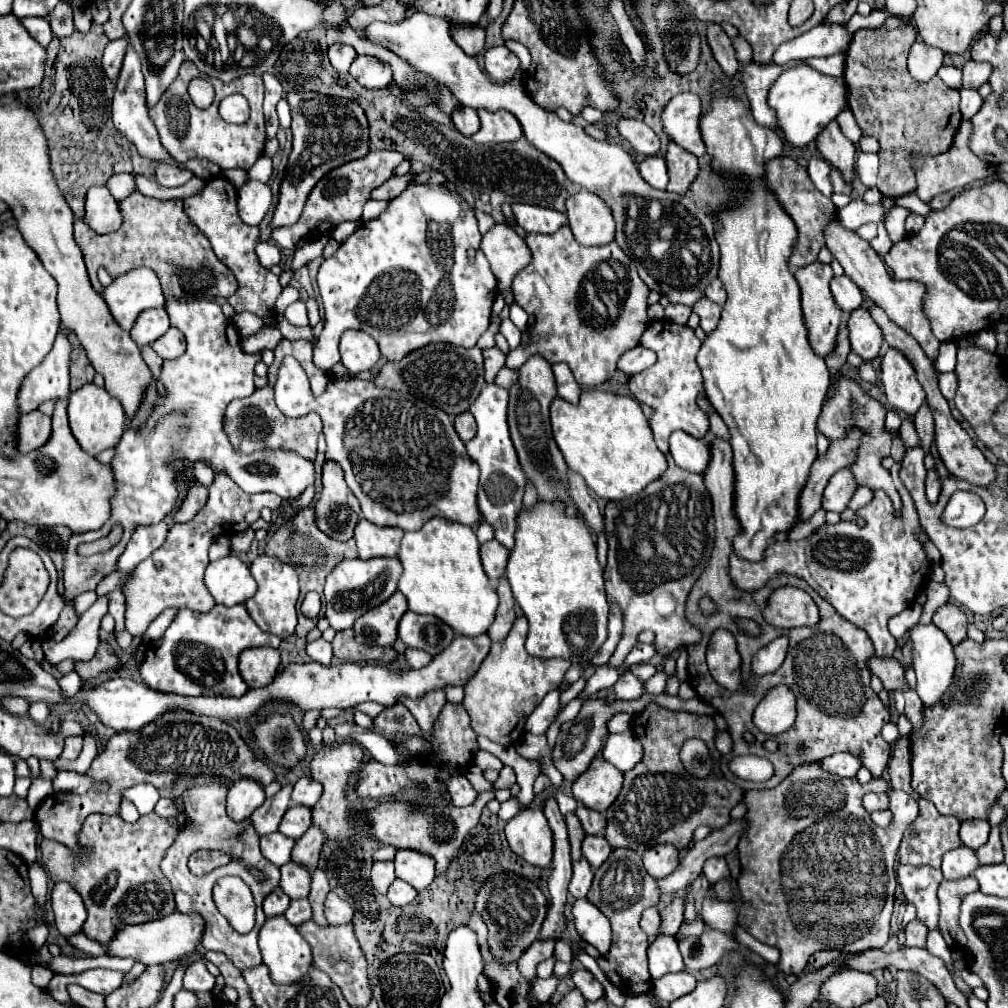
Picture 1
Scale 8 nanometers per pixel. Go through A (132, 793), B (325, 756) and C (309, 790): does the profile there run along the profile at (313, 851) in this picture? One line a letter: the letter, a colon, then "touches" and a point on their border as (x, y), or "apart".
A: apart
B: touches (320, 829)
C: apart

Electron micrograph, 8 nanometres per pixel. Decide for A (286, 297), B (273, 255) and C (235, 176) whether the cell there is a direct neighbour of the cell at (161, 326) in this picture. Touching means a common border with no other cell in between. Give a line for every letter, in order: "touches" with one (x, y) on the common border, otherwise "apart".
A: apart
B: apart
C: apart

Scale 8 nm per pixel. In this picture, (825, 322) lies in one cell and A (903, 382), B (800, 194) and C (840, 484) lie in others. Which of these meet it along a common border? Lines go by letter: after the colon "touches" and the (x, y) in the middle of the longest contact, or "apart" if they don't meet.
A: apart
B: touches (805, 265)
C: apart

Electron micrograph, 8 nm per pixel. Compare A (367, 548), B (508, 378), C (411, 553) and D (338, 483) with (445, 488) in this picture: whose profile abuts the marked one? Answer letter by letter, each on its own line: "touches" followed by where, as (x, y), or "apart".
A: touches (383, 525)
B: apart
C: touches (441, 517)
D: touches (347, 484)

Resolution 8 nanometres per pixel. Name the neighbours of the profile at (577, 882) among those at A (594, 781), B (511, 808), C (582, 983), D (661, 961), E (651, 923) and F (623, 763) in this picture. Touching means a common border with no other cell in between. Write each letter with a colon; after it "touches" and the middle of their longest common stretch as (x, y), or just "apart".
A: apart
B: apart
C: apart
D: apart
E: apart
F: apart

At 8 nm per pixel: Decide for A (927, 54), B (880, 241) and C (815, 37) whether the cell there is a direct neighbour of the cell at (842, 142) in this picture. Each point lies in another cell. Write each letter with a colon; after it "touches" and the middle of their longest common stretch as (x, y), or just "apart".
A: apart
B: apart
C: apart

